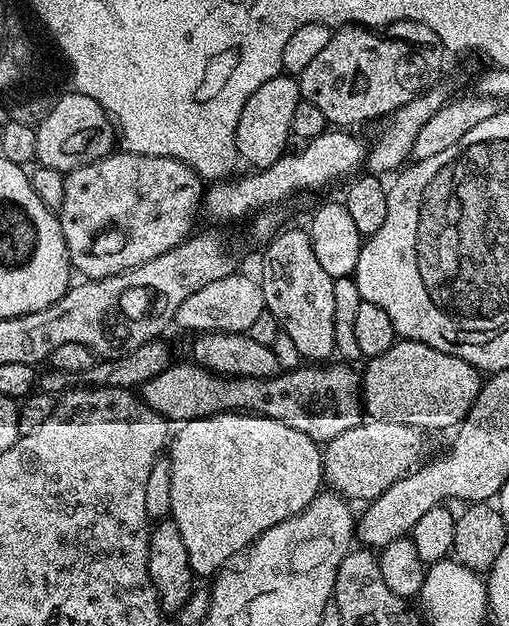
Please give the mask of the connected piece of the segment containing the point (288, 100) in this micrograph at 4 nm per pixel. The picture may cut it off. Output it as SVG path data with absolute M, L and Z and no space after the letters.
M282 74L271 78L271 82L263 82L251 98L247 98L247 106L243 106L243 114L239 114L237 127L237 154L254 169L260 170L271 166L280 156L286 155L285 143L291 140L291 118L295 115L295 106L302 100L300 83L292 75Z

